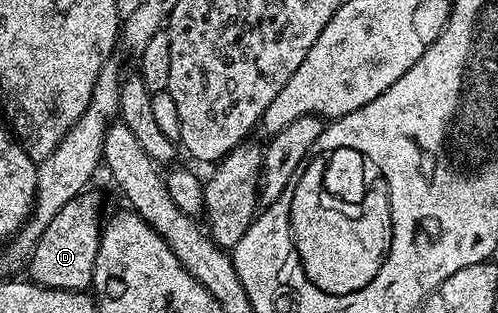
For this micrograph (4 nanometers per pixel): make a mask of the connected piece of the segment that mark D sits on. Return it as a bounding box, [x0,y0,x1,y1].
[29,191,104,291]

